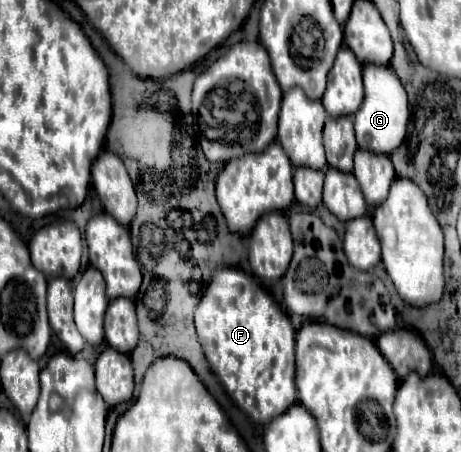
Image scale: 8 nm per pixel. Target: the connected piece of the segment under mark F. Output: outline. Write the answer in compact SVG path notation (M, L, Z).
M231 266L217 268L195 310L195 328L211 370L255 422L267 424L295 402L295 328L253 276Z

